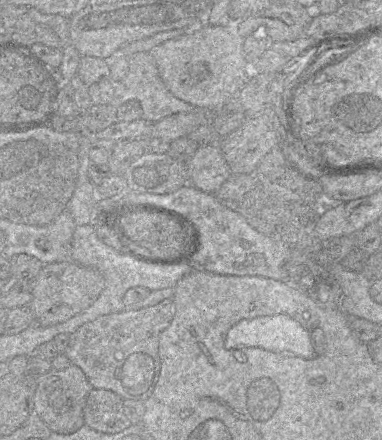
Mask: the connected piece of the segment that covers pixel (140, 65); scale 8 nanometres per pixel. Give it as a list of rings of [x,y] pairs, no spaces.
[[[138,52],[128,58],[128,73],[123,80],[114,83],[114,95],[109,105],[119,106],[129,101],[136,101],[142,108],[143,119],[152,123],[174,114],[195,110],[193,106],[176,98],[166,88],[150,52]]]

